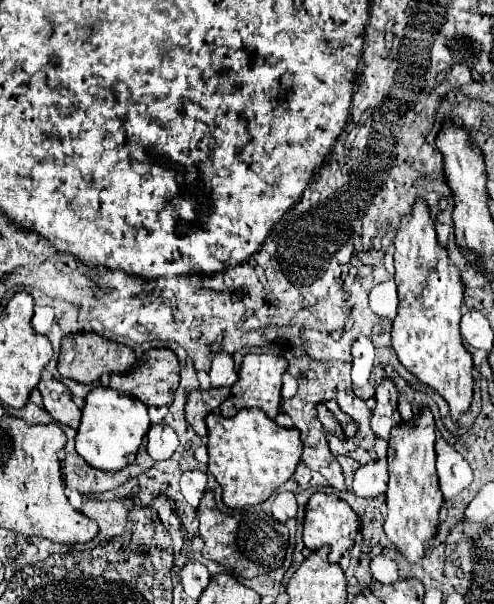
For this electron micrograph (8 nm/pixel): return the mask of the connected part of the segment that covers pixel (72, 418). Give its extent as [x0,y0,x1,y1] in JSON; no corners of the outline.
[39,380,81,428]

